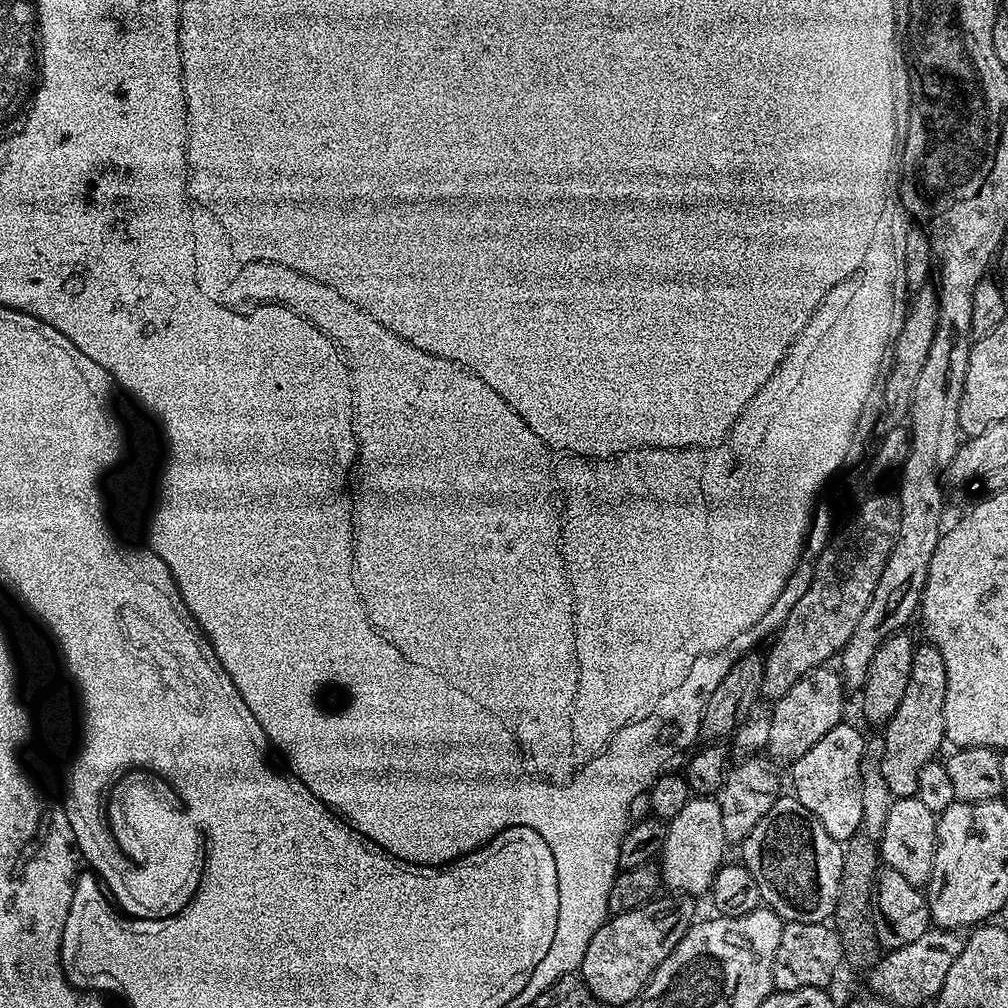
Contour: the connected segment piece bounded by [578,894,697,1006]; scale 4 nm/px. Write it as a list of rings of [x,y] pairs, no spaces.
[[[683,894],[675,898],[653,898],[634,910],[609,915],[594,938],[590,938],[578,975],[605,1006],[623,1006],[633,1000],[692,927],[697,901]]]

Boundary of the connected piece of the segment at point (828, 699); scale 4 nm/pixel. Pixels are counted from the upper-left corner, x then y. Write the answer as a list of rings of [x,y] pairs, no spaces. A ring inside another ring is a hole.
[[[825,666],[806,674],[782,699],[772,704],[773,721],[770,725],[770,738],[766,752],[773,761],[797,760],[802,754],[806,754],[806,750],[810,750],[810,746],[814,746],[814,742],[818,742],[818,738],[830,734],[830,730],[834,730],[834,726],[838,726],[845,719],[844,682],[839,671],[832,669],[831,672],[830,669],[831,667]]]

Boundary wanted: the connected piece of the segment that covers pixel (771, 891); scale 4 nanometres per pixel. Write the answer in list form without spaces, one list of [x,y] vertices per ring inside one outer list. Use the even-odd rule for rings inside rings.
[[[784,794],[770,806],[770,810],[750,830],[750,834],[742,841],[744,867],[754,874],[754,882],[758,882],[761,901],[778,914],[781,920],[793,924],[794,922],[810,922],[823,924],[831,921],[836,914],[836,903],[840,893],[840,879],[842,878],[842,862],[844,849],[841,841],[830,838],[826,830],[822,830],[822,822],[798,802],[795,795]]]

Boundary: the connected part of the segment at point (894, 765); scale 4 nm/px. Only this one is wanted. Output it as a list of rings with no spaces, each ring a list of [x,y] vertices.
[[[931,642],[917,643],[912,653],[910,666],[910,682],[906,686],[906,694],[902,694],[902,702],[898,702],[898,710],[894,718],[883,729],[885,738],[885,756],[882,758],[882,774],[891,795],[917,795],[918,778],[927,763],[935,761],[940,747],[945,747],[944,735],[944,703],[946,702],[946,662],[942,662],[942,654]]]

